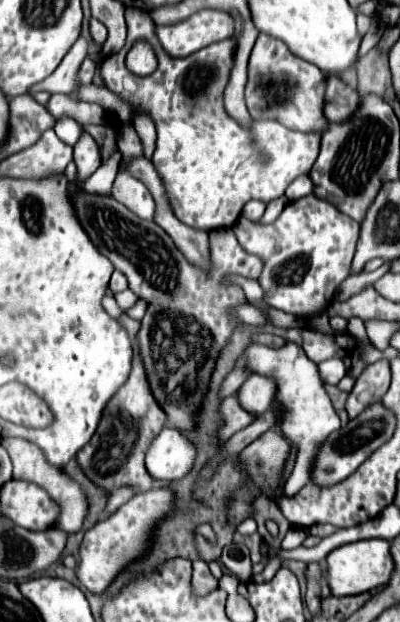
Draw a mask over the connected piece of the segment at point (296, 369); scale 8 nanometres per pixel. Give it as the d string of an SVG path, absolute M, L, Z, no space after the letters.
M287 341L283 347L273 349L267 345L257 345L251 343L243 355L243 365L247 371L275 379L277 393L277 409L279 409L279 421L277 427L283 437L287 437L295 447L297 447L297 457L295 457L295 467L291 477L285 483L285 493L295 495L301 487L305 487L311 481L311 471L315 467L315 457L317 457L317 447L325 443L325 439L341 429L341 421L337 411L333 409L333 403L329 399L329 393L325 391L325 385L319 377L317 365L305 355L303 347L297 343Z

